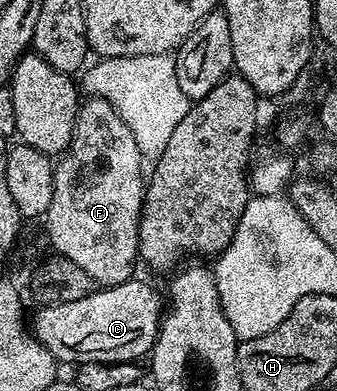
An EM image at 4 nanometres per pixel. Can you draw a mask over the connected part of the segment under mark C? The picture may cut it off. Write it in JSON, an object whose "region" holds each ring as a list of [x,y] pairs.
{"region":[[[131,279],[120,283],[119,285],[107,285],[105,287],[95,288],[93,293],[84,295],[84,299],[76,299],[76,303],[60,303],[59,305],[43,305],[37,311],[34,321],[32,317],[32,332],[41,345],[51,355],[54,356],[55,362],[62,363],[62,361],[74,361],[78,365],[84,363],[92,363],[93,361],[99,361],[101,365],[111,365],[117,361],[138,361],[139,359],[145,358],[149,354],[150,350],[154,347],[154,340],[158,338],[158,327],[164,316],[164,297],[157,293],[152,286],[146,281],[138,281],[139,279]]]}

